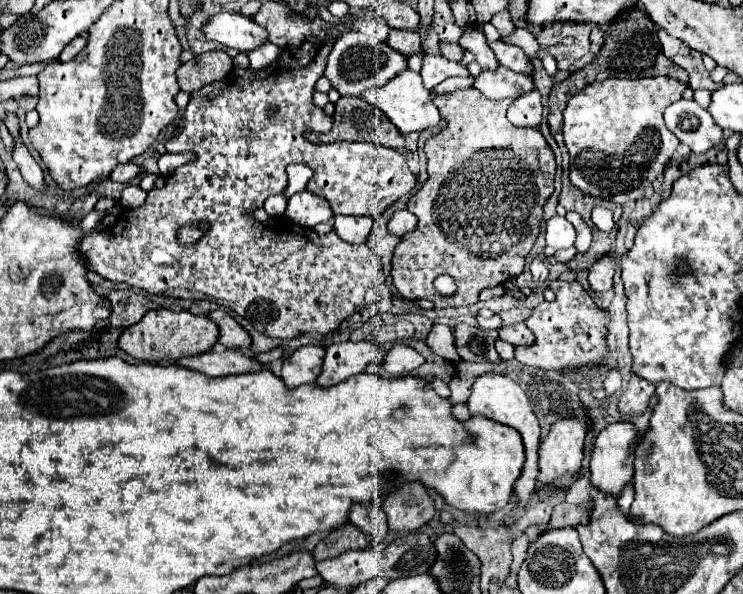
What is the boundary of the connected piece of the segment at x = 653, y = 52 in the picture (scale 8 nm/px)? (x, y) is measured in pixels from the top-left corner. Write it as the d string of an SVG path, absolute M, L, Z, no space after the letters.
M630 7L630 9L622 11L606 29L604 39L606 39L606 43L600 49L600 53L594 57L592 63L588 63L584 69L572 73L562 83L556 83L550 91L548 123L550 123L552 135L560 143L560 147L564 147L564 143L562 143L562 111L574 93L578 93L580 89L590 85L590 81L594 81L594 75L596 75L596 81L606 79L606 77L658 77L658 75L666 75L666 77L674 77L674 79L688 83L688 73L684 69L680 69L676 63L672 63L668 57L664 57L662 47L660 47L660 39L658 39L658 29L656 29L654 21L642 9Z

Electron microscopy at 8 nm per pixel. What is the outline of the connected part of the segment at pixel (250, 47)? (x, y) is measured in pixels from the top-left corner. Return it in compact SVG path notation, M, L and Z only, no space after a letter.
M218 13L214 15L204 33L208 39L222 43L224 47L234 47L240 53L252 53L268 41L268 33L252 17L242 13Z

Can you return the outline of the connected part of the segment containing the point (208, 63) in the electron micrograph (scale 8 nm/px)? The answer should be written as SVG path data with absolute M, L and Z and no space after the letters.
M208 51L180 65L176 77L180 91L194 93L214 81L222 81L224 77L228 77L228 73L232 73L232 69L232 59L224 51Z

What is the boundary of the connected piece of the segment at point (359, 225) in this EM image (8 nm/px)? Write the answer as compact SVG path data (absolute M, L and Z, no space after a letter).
M336 215L334 217L334 231L340 239L352 245L360 245L368 239L370 227L374 219L372 217L348 217L348 215Z

